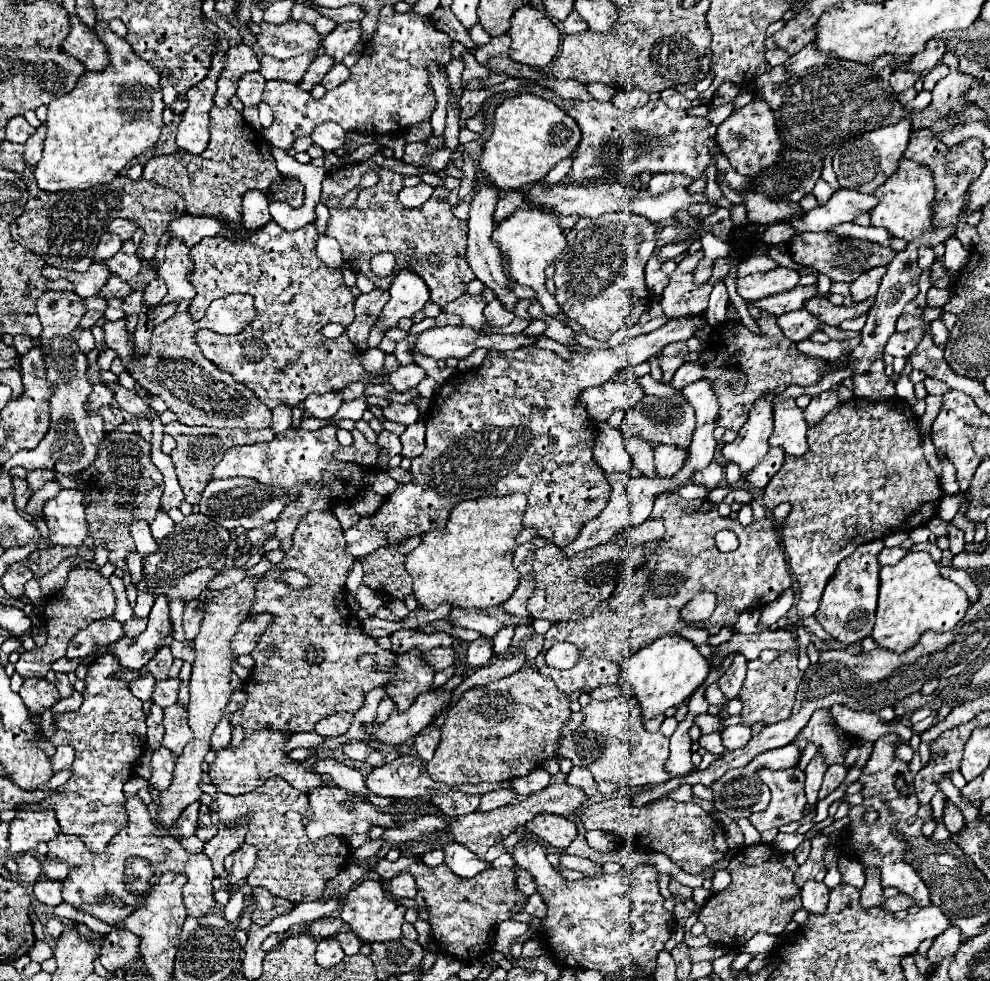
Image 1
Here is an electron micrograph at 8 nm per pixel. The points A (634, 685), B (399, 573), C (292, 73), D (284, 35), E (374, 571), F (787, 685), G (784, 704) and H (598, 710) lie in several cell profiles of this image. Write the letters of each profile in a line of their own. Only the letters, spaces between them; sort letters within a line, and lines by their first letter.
A
B E
C
D
F G
H

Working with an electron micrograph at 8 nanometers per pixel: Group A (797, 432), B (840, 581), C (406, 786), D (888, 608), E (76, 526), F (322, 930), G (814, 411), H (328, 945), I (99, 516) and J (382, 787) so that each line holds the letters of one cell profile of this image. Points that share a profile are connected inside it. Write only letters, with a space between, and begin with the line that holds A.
A
B
C J
D
E
F
G
H
I

